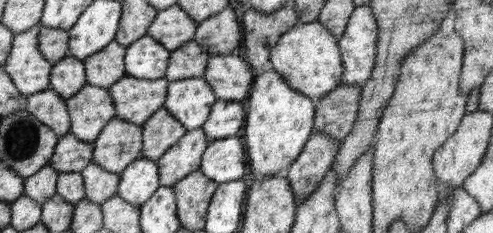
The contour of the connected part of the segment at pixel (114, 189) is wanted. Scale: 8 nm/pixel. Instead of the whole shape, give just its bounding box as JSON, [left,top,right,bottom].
[81,161,119,204]

